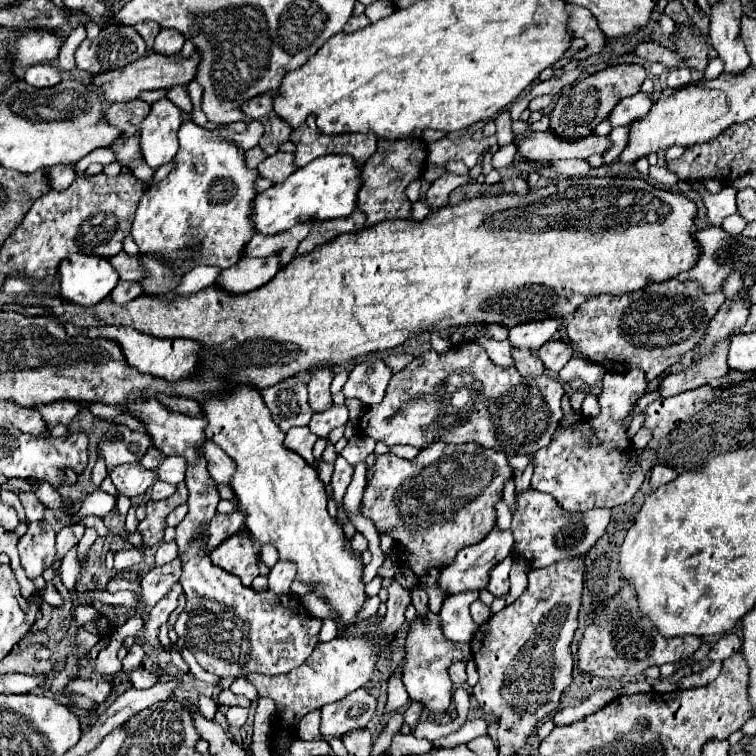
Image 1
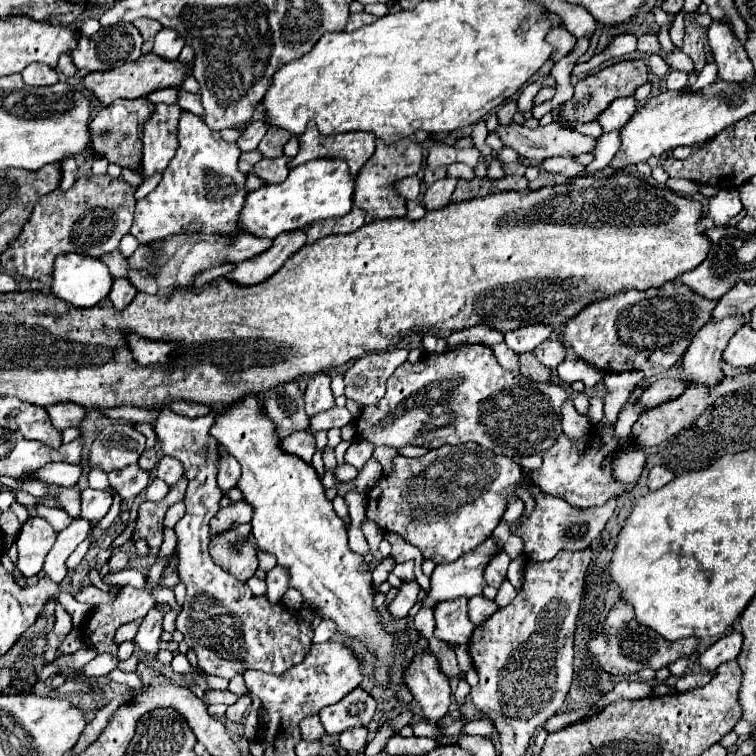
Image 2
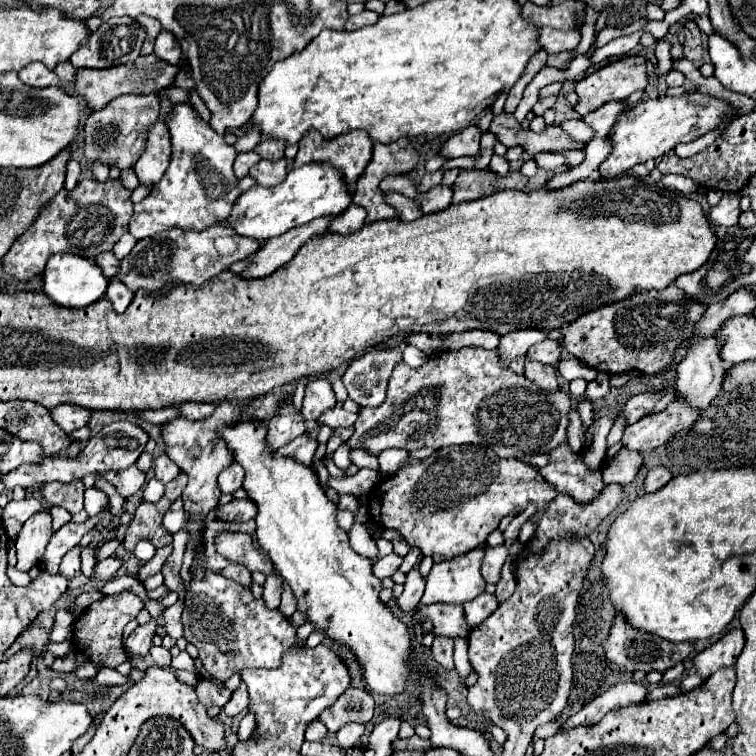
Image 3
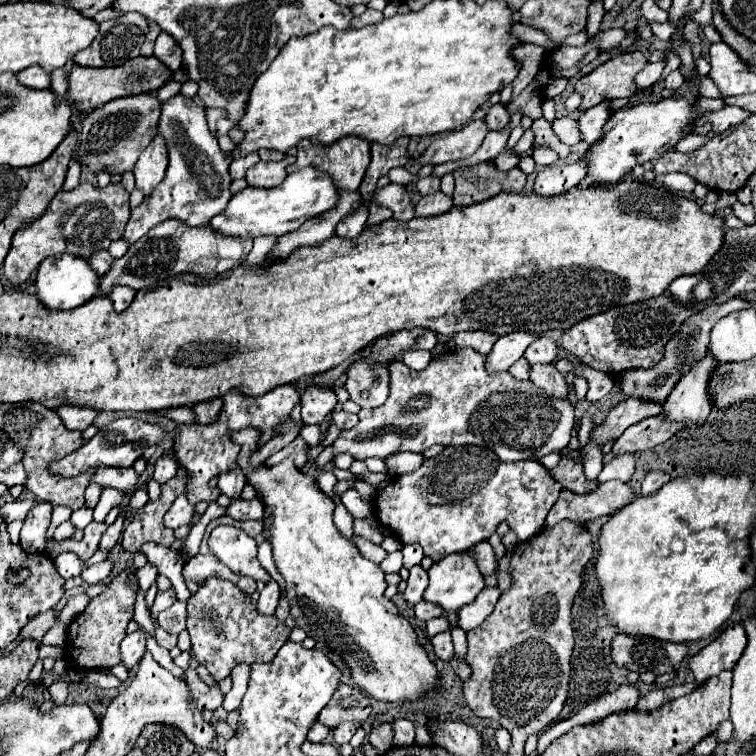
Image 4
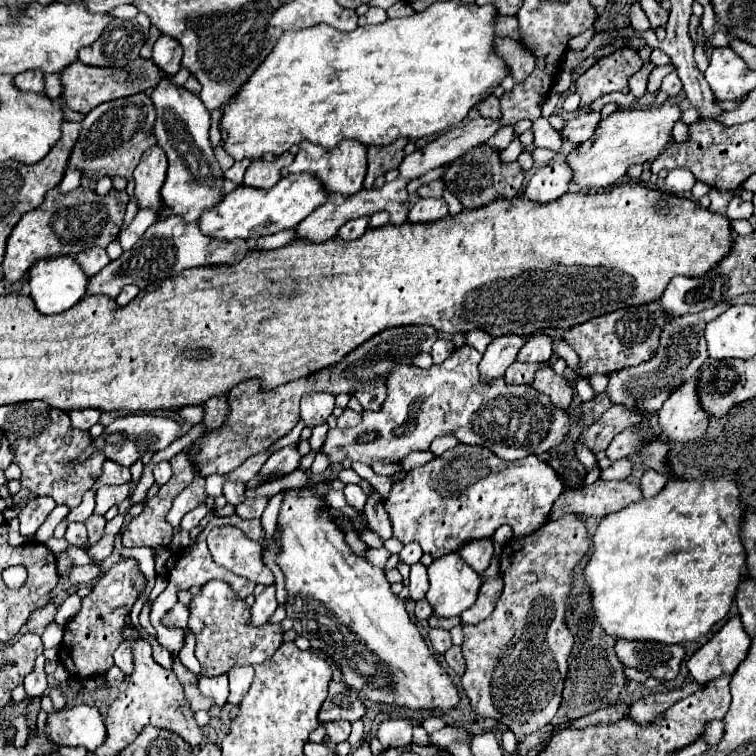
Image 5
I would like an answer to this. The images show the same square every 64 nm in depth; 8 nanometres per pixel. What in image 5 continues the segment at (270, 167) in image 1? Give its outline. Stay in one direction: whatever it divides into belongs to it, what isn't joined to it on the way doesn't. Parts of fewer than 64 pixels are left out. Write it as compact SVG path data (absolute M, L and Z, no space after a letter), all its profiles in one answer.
M290 152L282 154L280 158L272 160L272 162L264 162L264 160L254 160L244 176L244 184L246 186L256 186L256 188L272 188L276 186L276 182L282 178L282 168L290 166L294 160L294 156Z

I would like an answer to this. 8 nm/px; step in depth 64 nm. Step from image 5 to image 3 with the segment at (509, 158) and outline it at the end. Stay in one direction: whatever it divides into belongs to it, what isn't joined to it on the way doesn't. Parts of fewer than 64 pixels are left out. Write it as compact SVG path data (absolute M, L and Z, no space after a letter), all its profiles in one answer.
M492 156L492 160L490 160L490 166L488 166L494 174L498 174L498 176L506 176L508 174L508 160L504 158L504 156Z

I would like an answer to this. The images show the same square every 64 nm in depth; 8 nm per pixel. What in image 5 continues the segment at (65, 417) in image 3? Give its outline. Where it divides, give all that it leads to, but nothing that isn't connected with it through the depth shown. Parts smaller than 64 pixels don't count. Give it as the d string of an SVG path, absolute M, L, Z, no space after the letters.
M70 410L68 418L70 418L72 428L90 430L100 418L100 410Z

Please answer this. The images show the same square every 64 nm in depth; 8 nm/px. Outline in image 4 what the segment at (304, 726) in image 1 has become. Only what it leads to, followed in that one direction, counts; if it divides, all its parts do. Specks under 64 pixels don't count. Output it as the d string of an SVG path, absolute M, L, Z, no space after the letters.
M314 722L312 728L310 728L310 732L308 732L308 740L310 740L310 742L324 742L326 736L328 736L328 732L330 732L330 730L328 730L324 724Z

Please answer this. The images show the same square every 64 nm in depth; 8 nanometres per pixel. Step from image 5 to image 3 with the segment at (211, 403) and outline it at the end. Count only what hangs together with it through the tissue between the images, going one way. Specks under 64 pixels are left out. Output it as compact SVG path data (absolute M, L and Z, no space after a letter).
M188 402L178 406L180 416L188 418L188 420L202 420L206 418L210 412L214 410L214 404L198 404L198 402Z

